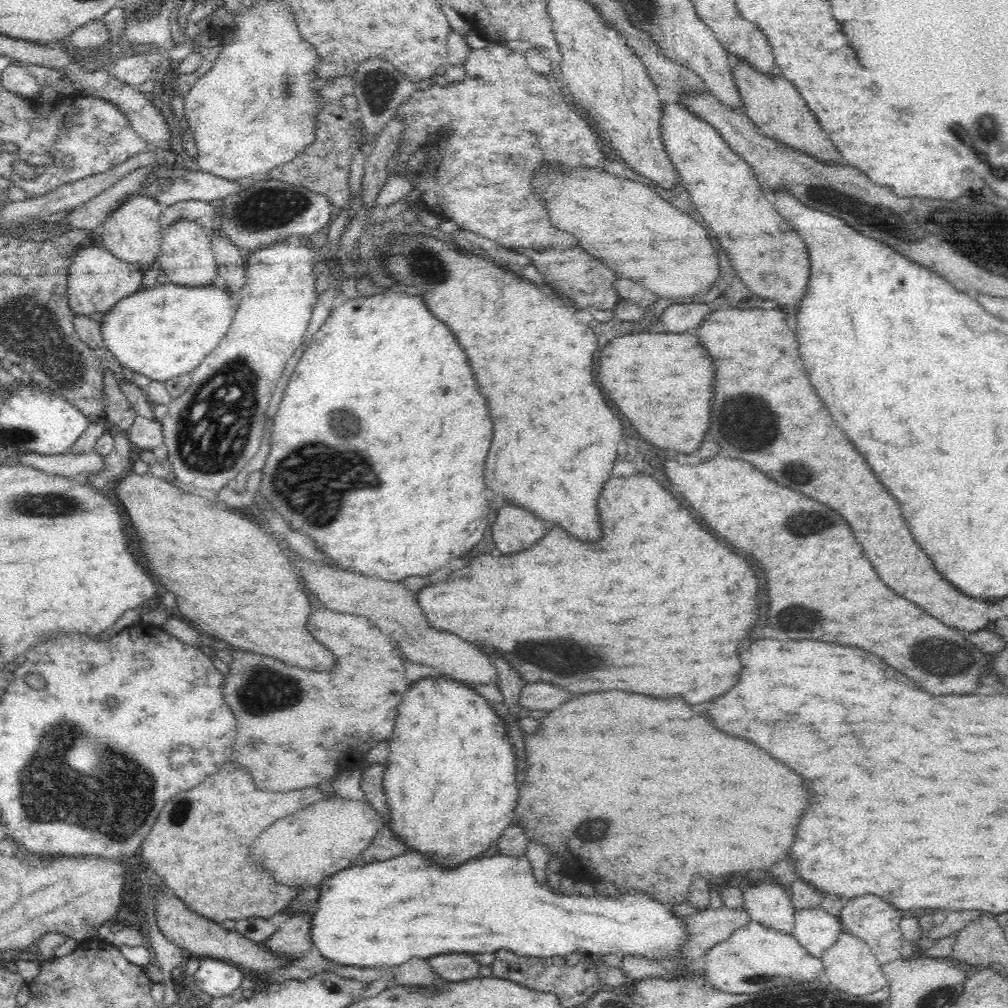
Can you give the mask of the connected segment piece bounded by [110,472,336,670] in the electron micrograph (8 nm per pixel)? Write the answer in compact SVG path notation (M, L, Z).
M130 472L110 490L116 501L124 506L122 512L130 518L132 528L138 534L138 544L150 570L164 584L166 590L176 594L178 608L186 620L194 622L200 632L208 632L236 649L280 658L290 666L306 670L334 670L334 654L322 646L307 629L310 618L310 600L298 574L292 568L280 545L268 533L267 528L228 511L220 503L194 495L182 488L153 476L152 473Z

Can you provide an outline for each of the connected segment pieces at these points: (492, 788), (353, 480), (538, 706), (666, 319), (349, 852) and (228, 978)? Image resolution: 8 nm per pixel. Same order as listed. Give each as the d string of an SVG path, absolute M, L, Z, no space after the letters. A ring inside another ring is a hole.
M422 678L406 690L394 732L388 739L390 753L382 782L389 805L388 826L409 850L434 858L443 868L458 866L496 843L512 822L518 802L516 756L512 744L504 740L503 717L488 702L478 690L452 678Z
M386 290L374 296L348 298L330 313L326 322L311 336L310 343L290 376L290 384L284 392L280 410L273 417L271 449L261 470L263 476L258 493L271 504L275 513L290 522L290 527L310 535L316 541L318 549L342 569L392 582L413 576L426 576L448 564L448 560L462 558L484 538L484 520L490 512L490 504L484 496L484 462L494 434L492 418L486 398L480 394L476 378L472 378L474 374L468 366L468 358L462 346L456 338L452 338L452 332L444 328L446 326L442 321L436 319L426 308L426 302L420 294L410 296L406 292L398 294ZM312 448L326 448L326 456L320 458L324 462L310 462L312 458L316 458L316 452L312 452Z
M540 682L540 684L524 686L518 703L529 710L554 710L556 706L560 706L562 702L568 702L568 700L572 700L570 692L566 692L558 686Z
M674 304L659 316L660 321L654 326L648 326L648 331L651 333L690 332L708 319L708 314L712 314L714 310L716 308L708 304Z
M335 795L332 800L318 802L272 824L256 840L252 854L260 864L272 870L276 880L284 886L322 885L330 874L348 868L352 860L372 844L372 839L384 826L385 820L366 800L348 801Z
M204 959L201 961L198 970L196 970L196 974L194 976L187 976L187 984L188 986L191 982L194 982L195 986L202 990L202 992L206 992L213 998L220 998L223 996L231 996L240 988L240 984L242 984L242 980L244 980L245 976L251 975L245 969L240 966L234 965L229 961L221 961L220 959Z

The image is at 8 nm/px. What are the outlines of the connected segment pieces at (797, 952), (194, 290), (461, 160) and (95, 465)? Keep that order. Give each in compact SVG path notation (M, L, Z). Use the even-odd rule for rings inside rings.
M750 921L732 936L708 950L704 971L701 973L714 988L730 994L754 994L776 986L823 980L821 958L816 958L800 945L792 934L770 929L758 921Z
M172 283L160 285L150 289L137 291L135 294L122 298L112 306L102 320L103 342L118 359L121 365L128 367L134 373L144 374L151 380L165 382L182 374L192 372L200 362L214 350L220 340L228 334L232 316L238 304L232 302L230 292L215 284L208 286L180 286Z
M499 43L495 46L484 47L482 49L471 49L470 53L464 64L464 68L466 69L464 80L448 82L445 87L434 83L431 88L416 91L398 106L395 116L399 116L399 118L403 120L405 127L395 148L395 155L393 155L394 162L396 162L395 172L405 174L405 176L410 179L413 188L423 192L419 202L425 206L426 209L430 209L439 216L446 214L448 220L454 220L456 224L464 226L466 230L476 232L476 234L480 234L480 236L484 236L484 238L496 240L500 246L524 254L524 256L530 259L531 264L536 267L542 278L554 285L563 298L567 297L575 302L578 308L614 310L616 304L622 299L620 295L616 293L616 290L614 290L615 283L617 282L616 278L618 278L619 275L616 274L616 272L612 272L612 269L608 268L606 264L602 264L598 258L594 258L592 254L588 254L586 250L582 250L582 246L576 244L576 238L572 238L572 234L562 232L562 230L556 230L556 226L552 226L552 222L550 222L550 214L548 214L546 202L540 200L540 196L536 196L534 190L532 190L532 176L538 174L540 170L546 170L546 168L552 168L552 170L558 170L558 168L564 168L564 170L580 170L580 168L598 168L598 170L604 170L606 158L604 158L604 154L602 154L602 148L598 148L598 144L600 144L600 146L602 145L601 142L598 142L598 138L601 137L599 130L586 123L584 119L576 116L576 113L570 110L563 101L563 98L559 94L556 94L556 92L550 90L548 77L535 73L532 68L530 68L530 65L528 65L526 52L518 49L514 50L506 47L504 43ZM554 94L556 94L556 110L548 110L548 108L550 108L550 100L554 98ZM416 150L423 150L426 160L426 162L420 165L417 172L412 171L410 165L408 165L412 154L414 154Z
M96 451L84 454L66 453L59 455L41 455L38 453L22 453L18 461L33 466L46 474L68 474L78 478L98 474L104 470L104 457Z

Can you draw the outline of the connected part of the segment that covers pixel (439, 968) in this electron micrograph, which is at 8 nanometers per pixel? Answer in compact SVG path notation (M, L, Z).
M450 953L442 956L432 956L429 966L439 976L439 980L466 981L478 977L481 965L470 953Z

